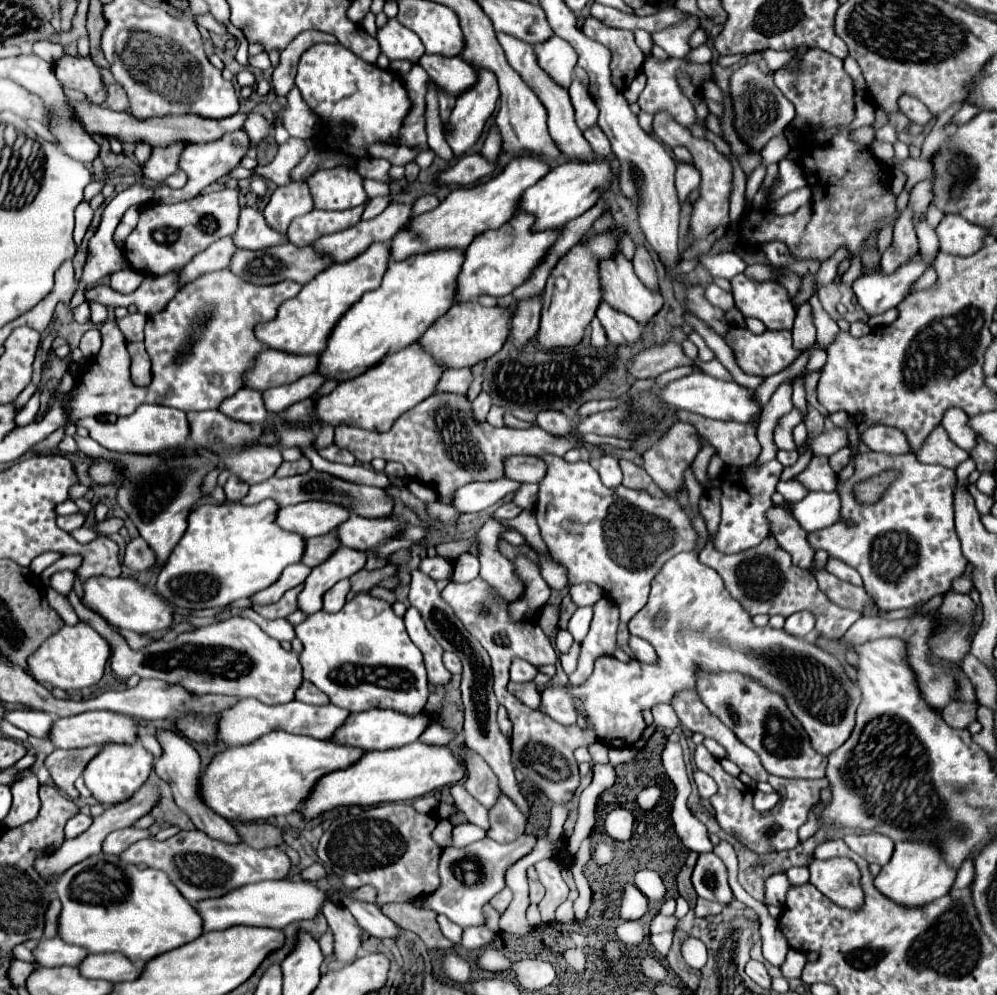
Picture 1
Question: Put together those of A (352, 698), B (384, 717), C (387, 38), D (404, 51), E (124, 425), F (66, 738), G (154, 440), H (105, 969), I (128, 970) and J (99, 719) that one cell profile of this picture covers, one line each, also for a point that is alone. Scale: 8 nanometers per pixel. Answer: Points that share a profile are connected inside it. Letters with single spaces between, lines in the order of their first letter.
A
B
C D
E G
F J
H I

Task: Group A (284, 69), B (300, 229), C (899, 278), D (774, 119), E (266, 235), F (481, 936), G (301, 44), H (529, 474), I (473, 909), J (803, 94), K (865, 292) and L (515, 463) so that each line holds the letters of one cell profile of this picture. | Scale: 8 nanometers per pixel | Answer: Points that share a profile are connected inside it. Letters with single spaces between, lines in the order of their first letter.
A G
B
C K
D
E
F
H L
I
J

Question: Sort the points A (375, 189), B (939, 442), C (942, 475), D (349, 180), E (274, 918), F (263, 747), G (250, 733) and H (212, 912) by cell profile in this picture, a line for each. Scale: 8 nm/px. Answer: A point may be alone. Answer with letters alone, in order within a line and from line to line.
A
B
C
D
E H
F
G

